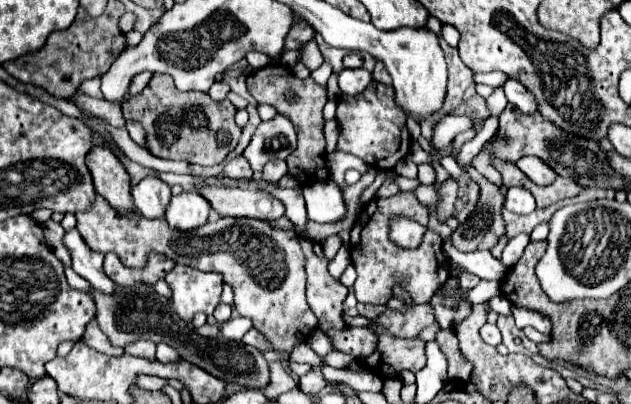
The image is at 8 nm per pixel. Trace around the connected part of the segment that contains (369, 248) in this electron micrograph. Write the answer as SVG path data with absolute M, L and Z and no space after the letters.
M400 192L386 200L374 198L370 204L366 204L360 210L358 220L350 234L352 266L358 272L358 278L354 282L354 294L356 294L358 302L386 304L392 298L392 280L390 278L396 278L396 274L408 274L410 298L414 300L414 304L426 304L432 298L432 294L440 286L444 286L444 282L450 278L450 266L440 248L442 238L436 232L426 230L422 244L418 248L414 248L414 250L400 248L388 236L392 216L408 216L410 220L414 220L418 224L428 222L428 210L414 198L412 192Z

